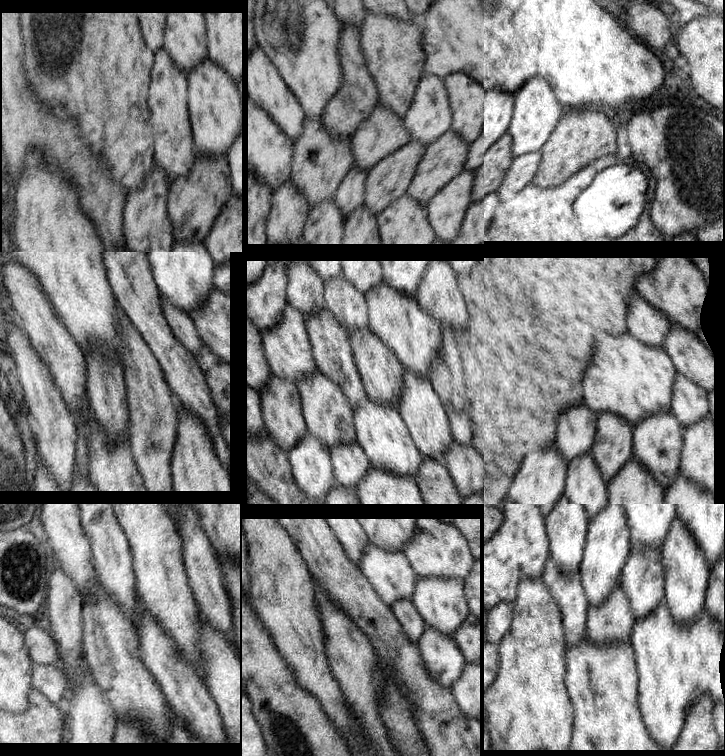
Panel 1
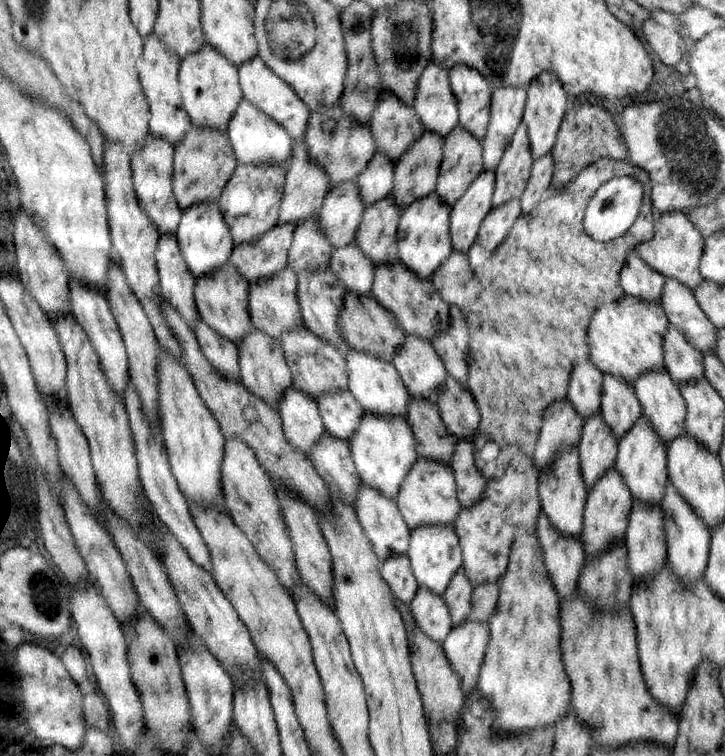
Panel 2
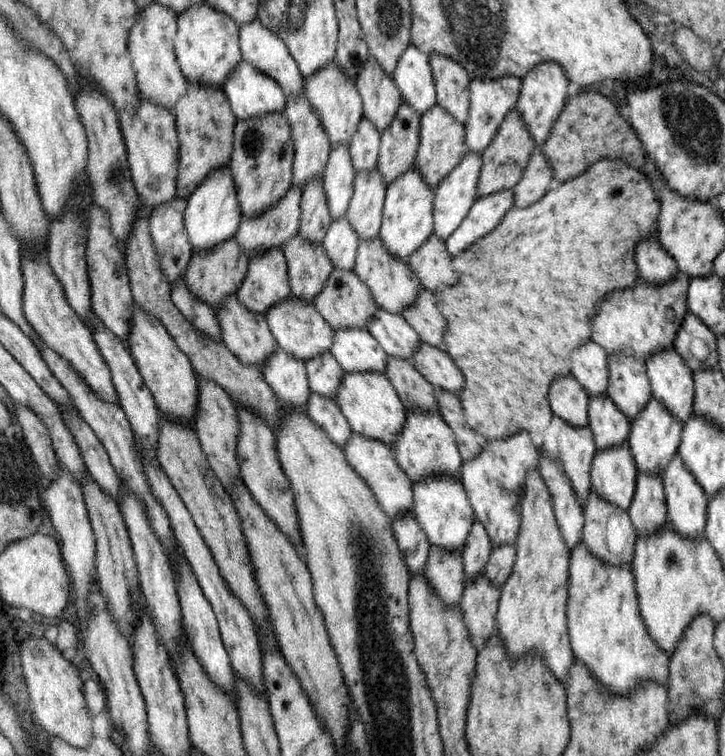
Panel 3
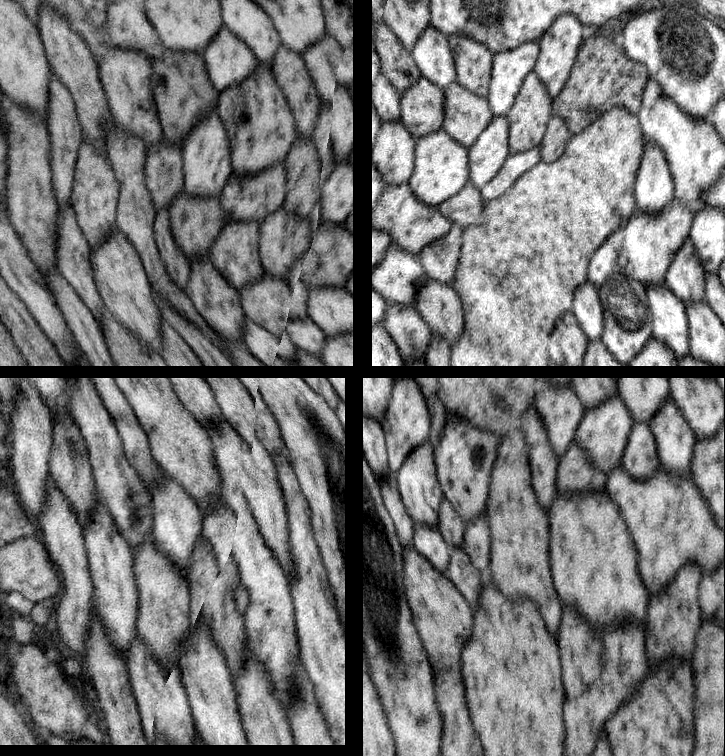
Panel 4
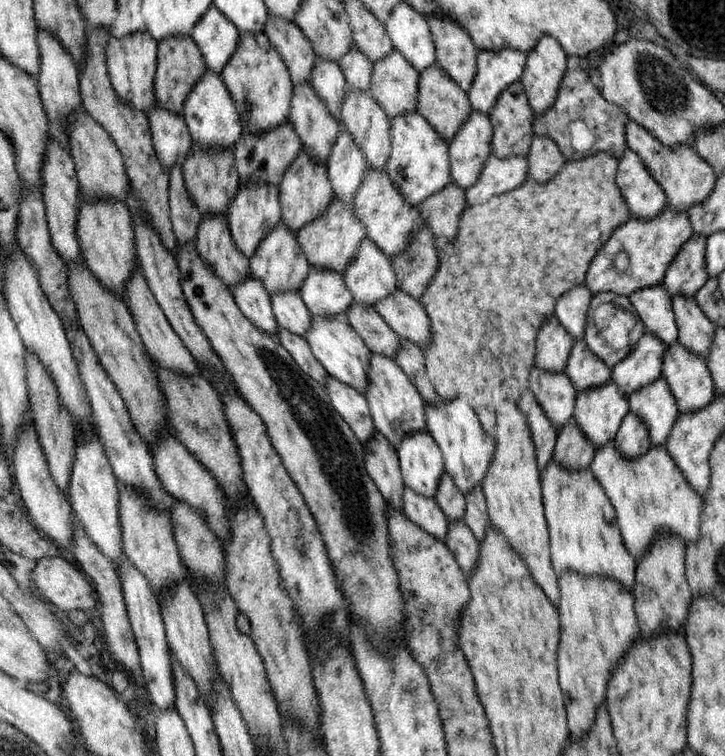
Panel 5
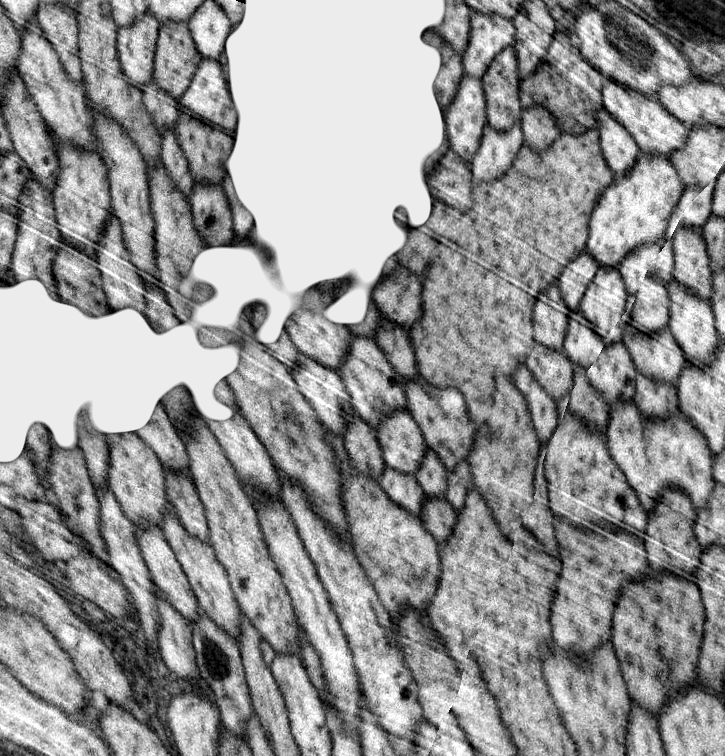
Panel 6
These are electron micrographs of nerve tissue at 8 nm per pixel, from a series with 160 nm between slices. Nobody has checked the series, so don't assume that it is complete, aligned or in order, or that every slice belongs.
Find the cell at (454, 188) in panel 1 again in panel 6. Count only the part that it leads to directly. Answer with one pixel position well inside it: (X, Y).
(466, 124)

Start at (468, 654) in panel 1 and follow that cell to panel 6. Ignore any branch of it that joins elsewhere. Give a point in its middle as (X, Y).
(433, 475)

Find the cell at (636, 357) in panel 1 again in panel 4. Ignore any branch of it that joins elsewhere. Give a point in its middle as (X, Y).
(651, 242)

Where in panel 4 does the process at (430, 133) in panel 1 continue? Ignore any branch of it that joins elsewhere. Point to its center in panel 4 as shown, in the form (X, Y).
(434, 56)

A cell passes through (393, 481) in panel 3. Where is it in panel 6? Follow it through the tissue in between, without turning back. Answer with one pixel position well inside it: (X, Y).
(322, 386)

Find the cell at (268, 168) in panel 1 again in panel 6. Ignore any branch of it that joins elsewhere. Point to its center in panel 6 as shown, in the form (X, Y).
(209, 26)

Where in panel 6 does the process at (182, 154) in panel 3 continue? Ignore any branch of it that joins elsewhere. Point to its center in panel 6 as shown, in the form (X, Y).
(177, 62)

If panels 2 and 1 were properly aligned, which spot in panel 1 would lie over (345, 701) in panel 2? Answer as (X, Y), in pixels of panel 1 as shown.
(341, 717)

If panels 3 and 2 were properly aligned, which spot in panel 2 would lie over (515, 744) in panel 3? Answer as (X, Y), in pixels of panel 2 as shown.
(499, 742)

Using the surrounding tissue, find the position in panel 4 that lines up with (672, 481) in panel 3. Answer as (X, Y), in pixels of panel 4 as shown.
(665, 461)

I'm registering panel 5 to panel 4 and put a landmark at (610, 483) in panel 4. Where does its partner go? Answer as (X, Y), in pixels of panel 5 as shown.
(600, 494)

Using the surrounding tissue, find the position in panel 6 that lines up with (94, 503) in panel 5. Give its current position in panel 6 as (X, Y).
(103, 499)

